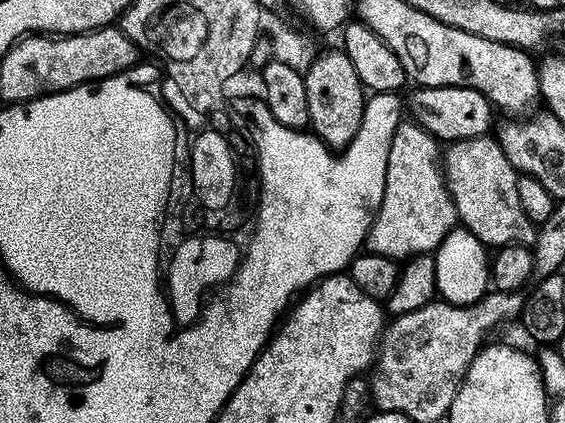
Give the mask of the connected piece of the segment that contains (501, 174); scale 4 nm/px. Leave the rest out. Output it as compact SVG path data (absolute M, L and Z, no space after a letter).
M492 136L461 138L447 149L448 155L442 158L442 173L452 193L459 225L488 248L535 243L537 227L522 212L522 200L518 200L518 171L506 160L499 141Z

